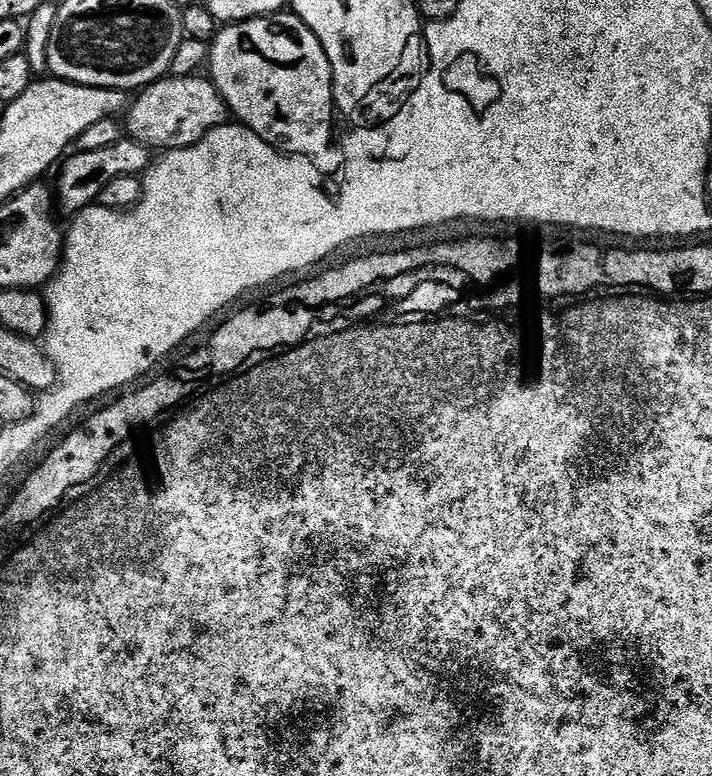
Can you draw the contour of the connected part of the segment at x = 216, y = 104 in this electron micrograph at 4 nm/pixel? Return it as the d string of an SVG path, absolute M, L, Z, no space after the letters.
M168 74L149 84L147 88L139 89L126 109L127 116L127 135L153 150L194 146L194 142L206 138L210 130L229 123L230 120L228 106L222 94L213 86L211 79L200 74Z

